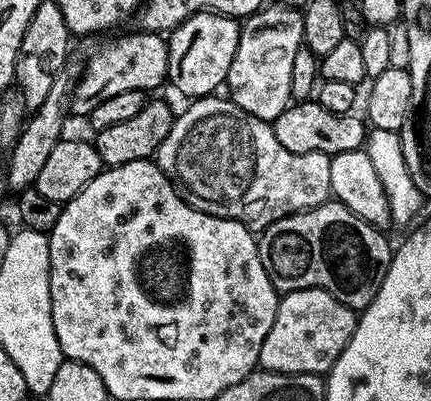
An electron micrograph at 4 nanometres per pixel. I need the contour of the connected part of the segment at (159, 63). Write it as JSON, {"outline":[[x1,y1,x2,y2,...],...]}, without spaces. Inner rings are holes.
{"outline":[[137,32,126,34,107,46,102,46,81,67,80,77,74,83,72,110,82,116,89,116,108,96,120,96,120,92,151,92,161,82,167,81,168,48,167,39,158,32]]}

